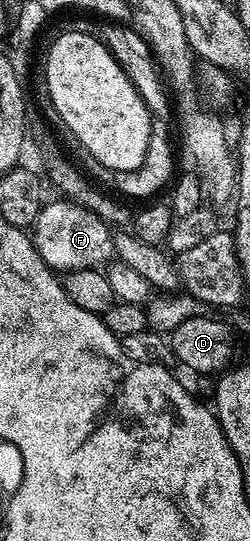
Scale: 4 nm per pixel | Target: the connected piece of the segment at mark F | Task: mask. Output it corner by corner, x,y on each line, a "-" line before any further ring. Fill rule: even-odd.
54,199
55,201
49,203
46,202
40,211
39,217
36,218
36,221
33,223
33,226
31,228
31,238
33,240
33,244
36,245
36,251
39,253
41,257
43,257
44,263
52,268
54,272
57,273
68,273
71,271
82,271
85,268
91,268
93,270
98,270
99,268
102,268
103,266
106,266
107,264
110,264
114,257
116,256
116,251
114,249
114,241
113,241
113,231
109,224
104,222
102,219
100,219
95,213
91,212
91,210
81,207
79,205
75,205
74,203
70,202
69,200
62,200
62,199

